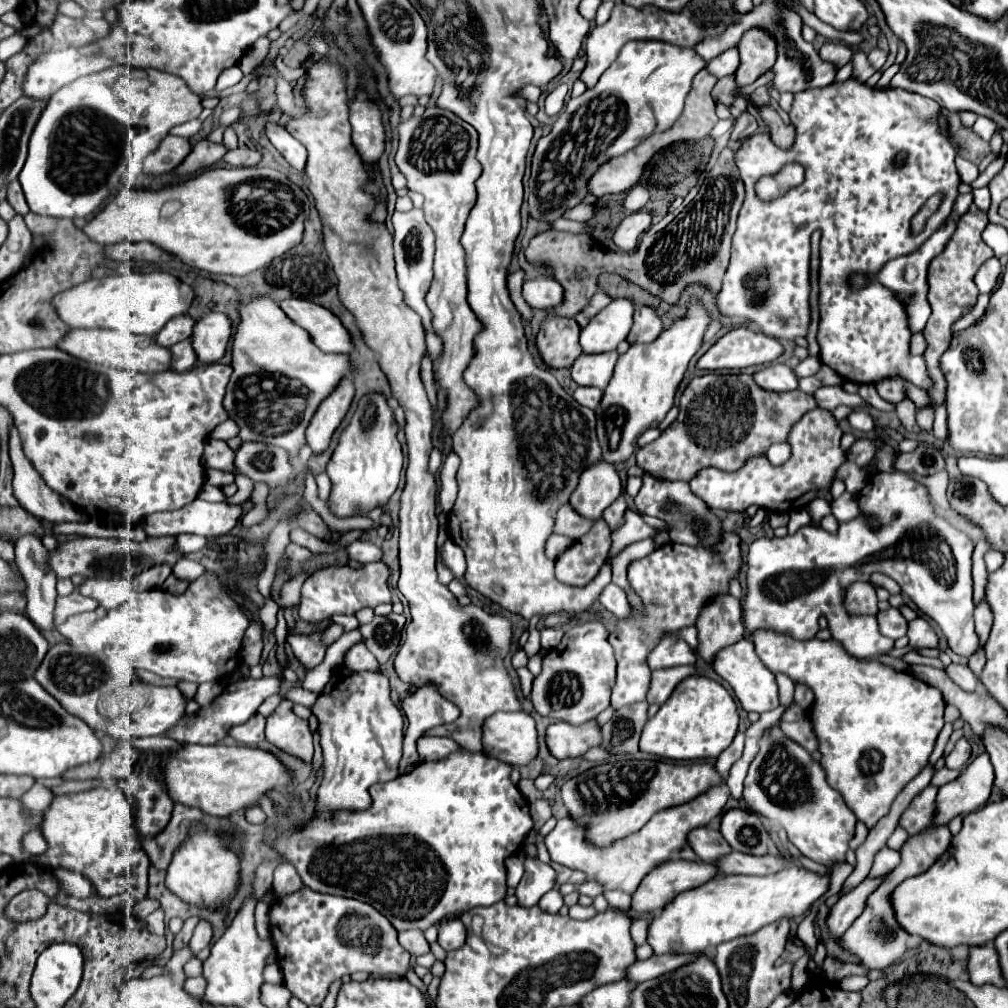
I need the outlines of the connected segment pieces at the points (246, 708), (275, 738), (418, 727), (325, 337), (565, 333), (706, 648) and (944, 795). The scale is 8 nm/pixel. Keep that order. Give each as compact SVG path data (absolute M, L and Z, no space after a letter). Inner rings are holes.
M261 677L261 679L241 679L237 683L231 683L223 689L221 695L217 695L207 707L199 709L193 715L185 715L177 725L173 725L167 733L169 739L177 739L179 743L201 743L201 745L217 745L229 735L229 729L235 725L245 723L251 715L257 713L257 707L273 693L279 693L281 679L277 677Z
M281 701L281 705L273 711L273 715L267 717L267 729L265 729L267 741L281 749L283 753L289 753L303 763L311 763L313 759L313 739L311 731L305 719L299 719L293 713L291 701Z
M421 687L415 693L407 695L403 699L403 711L409 719L409 727L405 731L405 743L403 743L403 759L399 765L399 773L409 773L411 767L419 763L419 755L415 749L415 741L435 725L445 725L457 719L459 709L437 695L433 687ZM407 767L407 769L405 769Z
M283 299L279 303L283 313L299 327L303 327L313 343L325 353L349 353L353 349L351 337L331 311L317 307L305 299Z
M551 317L541 323L535 345L549 369L569 369L581 355L579 327L575 319Z
M723 595L715 599L701 611L701 619L697 619L699 631L699 657L705 663L713 663L713 655L717 655L723 647L729 647L743 639L743 623L741 623L741 603L731 595Z
M987 753L975 757L965 771L951 783L943 785L937 795L937 815L933 825L949 823L959 813L981 809L993 789L993 765Z

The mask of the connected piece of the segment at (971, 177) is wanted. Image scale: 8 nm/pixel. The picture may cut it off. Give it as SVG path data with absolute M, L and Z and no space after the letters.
M957 157L957 159L955 159L955 167L957 167L957 173L959 173L959 177L961 177L961 183L971 183L971 181L975 181L977 175L979 175L977 165L971 163L971 161L967 161L967 159L963 159L963 157Z

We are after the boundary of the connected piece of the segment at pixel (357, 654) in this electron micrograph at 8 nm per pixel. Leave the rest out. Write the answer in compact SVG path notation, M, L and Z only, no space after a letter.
M357 643L353 645L347 655L345 655L345 665L351 669L351 671L373 671L373 673L379 673L379 663L377 659L369 653L369 649L363 645L363 643Z

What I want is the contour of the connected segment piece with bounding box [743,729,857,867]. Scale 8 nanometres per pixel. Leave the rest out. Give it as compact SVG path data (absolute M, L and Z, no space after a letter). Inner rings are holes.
M779 729L779 735L761 735L759 753L745 777L743 799L751 811L779 823L787 831L789 841L805 857L831 867L835 863L845 863L857 819L849 813L841 793L829 787L825 777L821 763Z

